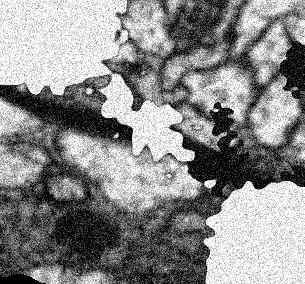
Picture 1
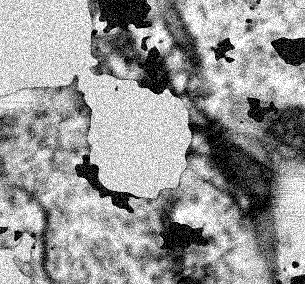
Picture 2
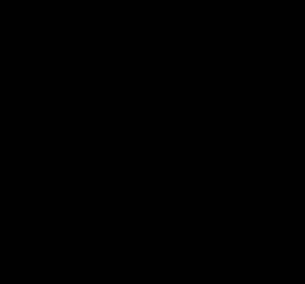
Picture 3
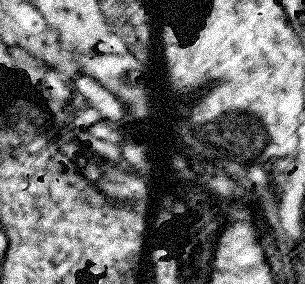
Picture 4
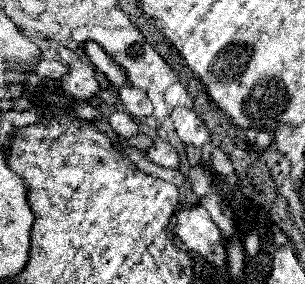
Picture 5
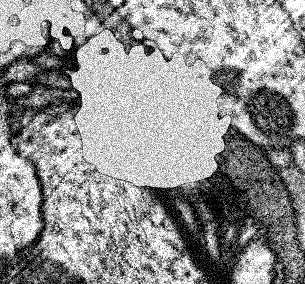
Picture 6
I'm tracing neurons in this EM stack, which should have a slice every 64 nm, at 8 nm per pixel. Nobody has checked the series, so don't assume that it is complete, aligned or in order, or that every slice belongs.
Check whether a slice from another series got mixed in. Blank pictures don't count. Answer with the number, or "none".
1

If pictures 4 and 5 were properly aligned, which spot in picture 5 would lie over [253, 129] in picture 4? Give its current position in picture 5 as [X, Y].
[274, 102]

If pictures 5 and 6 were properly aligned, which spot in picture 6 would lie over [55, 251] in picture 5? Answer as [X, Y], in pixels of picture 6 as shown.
[71, 225]

